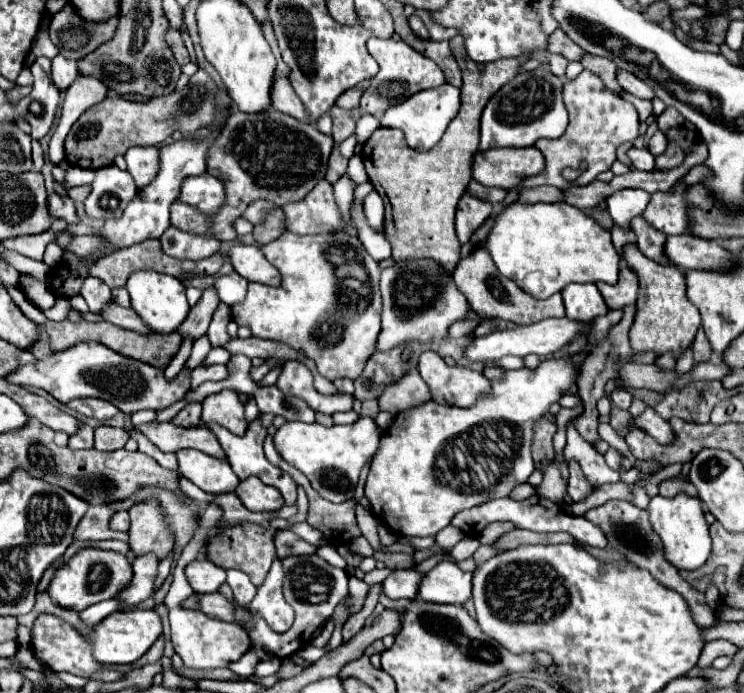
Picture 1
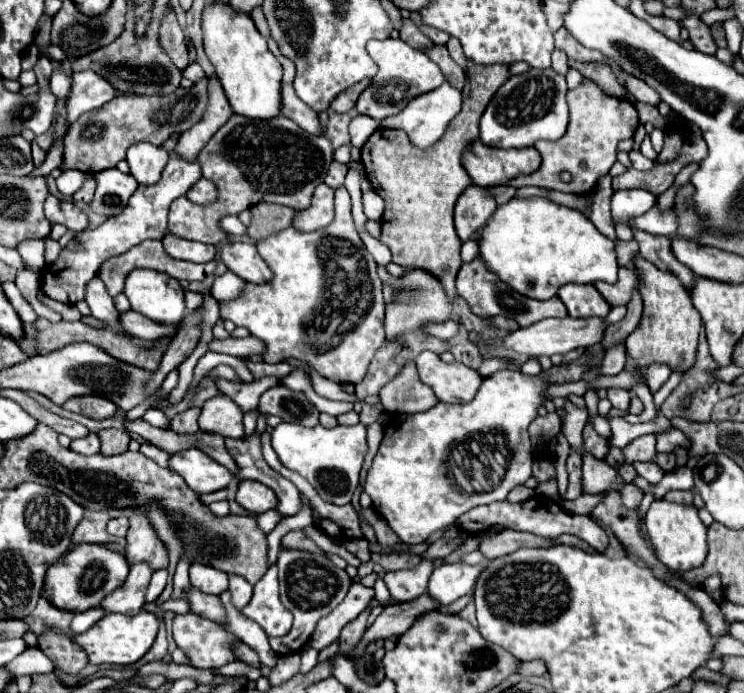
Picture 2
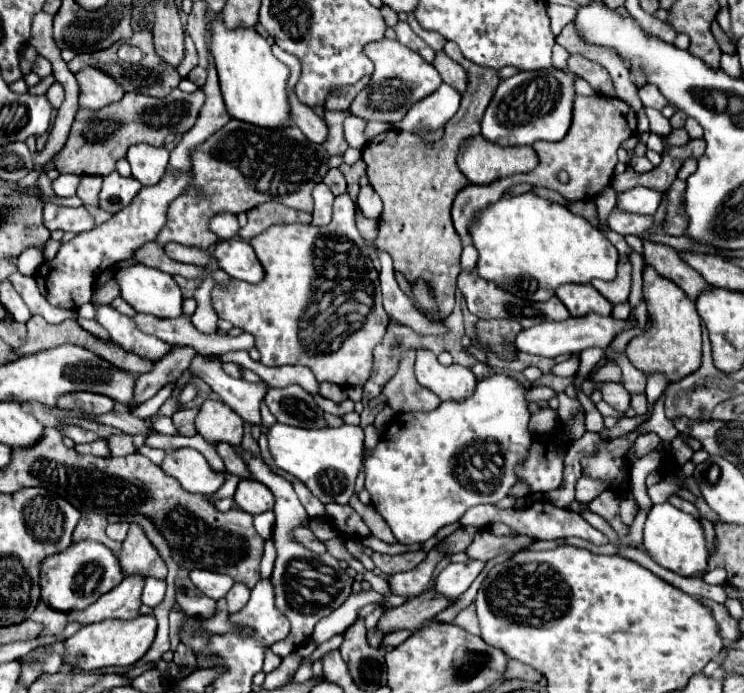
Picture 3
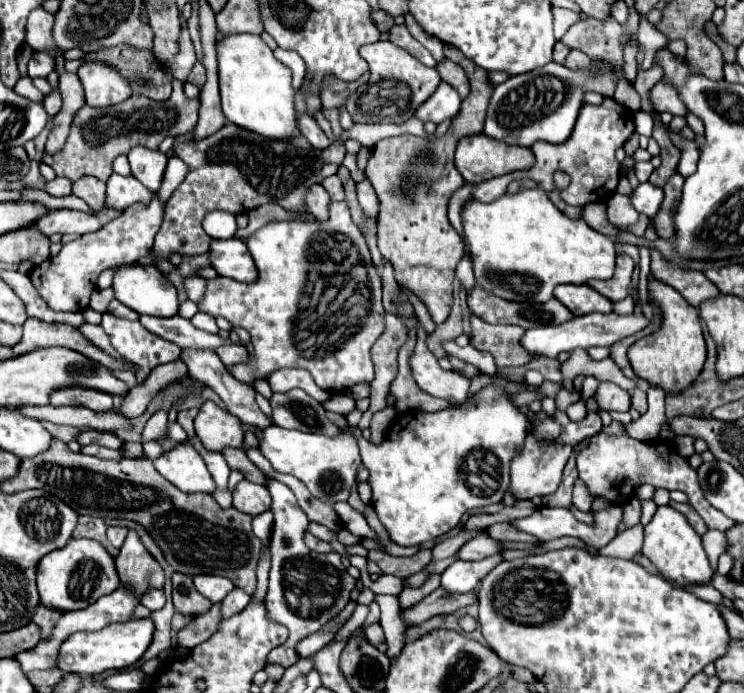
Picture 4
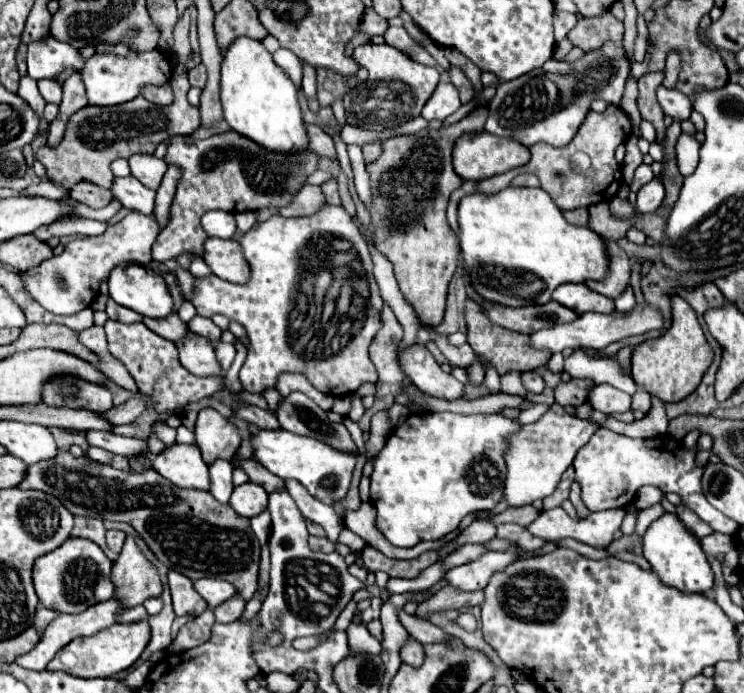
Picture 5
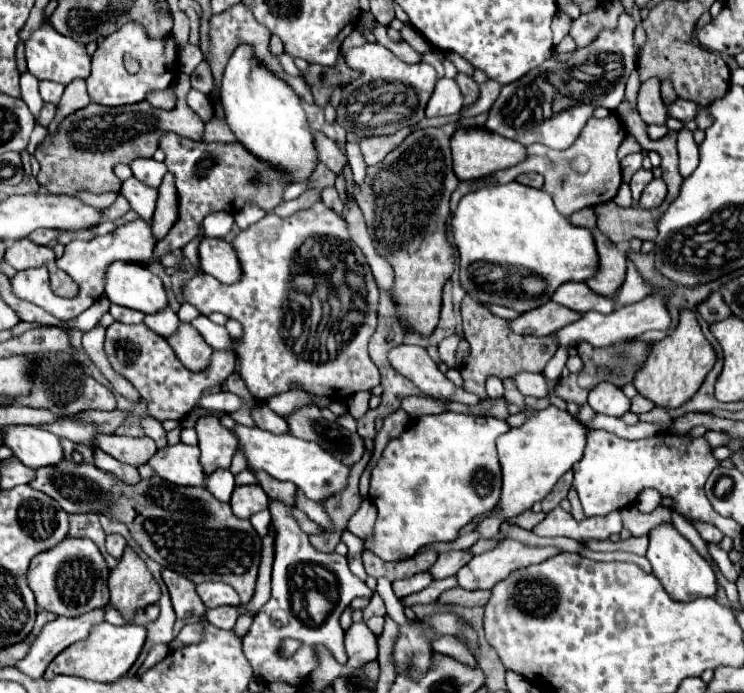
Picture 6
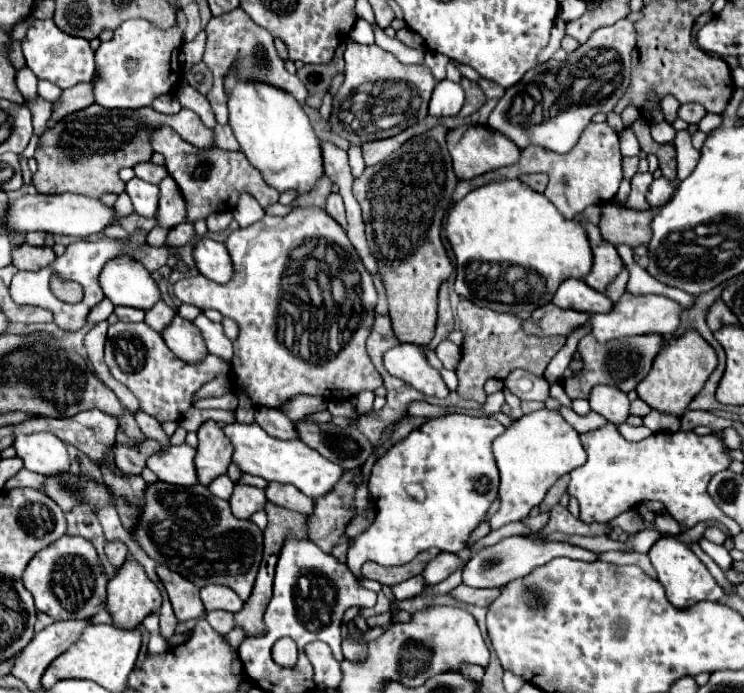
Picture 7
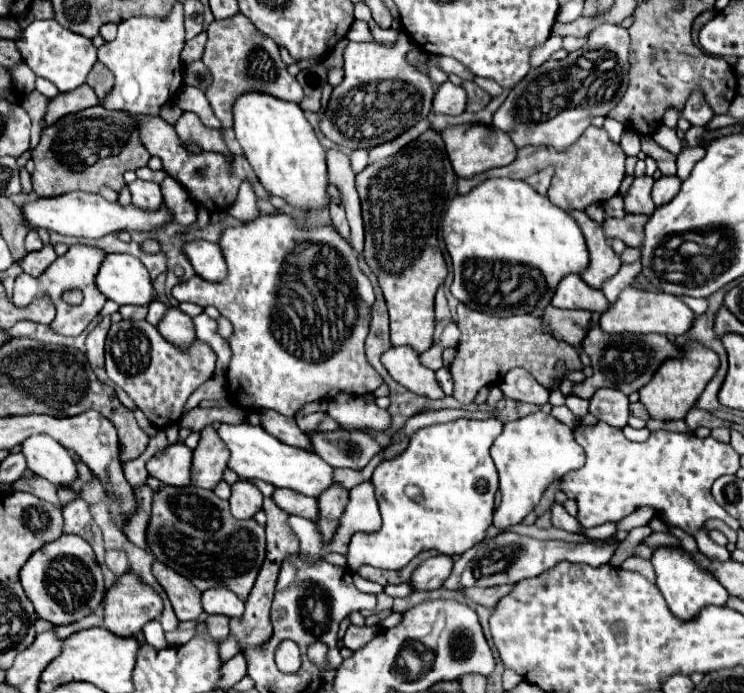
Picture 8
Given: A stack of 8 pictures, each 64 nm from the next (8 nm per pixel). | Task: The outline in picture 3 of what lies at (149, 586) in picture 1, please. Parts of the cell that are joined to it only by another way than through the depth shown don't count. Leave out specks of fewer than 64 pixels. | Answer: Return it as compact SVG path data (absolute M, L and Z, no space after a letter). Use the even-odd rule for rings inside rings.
M128 574L120 586L116 586L112 592L104 594L96 604L88 606L86 610L76 610L68 612L70 622L82 622L82 624L92 624L100 622L106 618L136 618L140 616L140 606L142 606L142 588L144 588L146 576L140 574Z

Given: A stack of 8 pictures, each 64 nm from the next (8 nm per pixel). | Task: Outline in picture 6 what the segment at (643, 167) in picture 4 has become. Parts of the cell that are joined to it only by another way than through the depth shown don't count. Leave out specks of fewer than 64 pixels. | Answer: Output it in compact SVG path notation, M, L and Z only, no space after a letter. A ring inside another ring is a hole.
M640 168L640 170L632 176L630 188L632 188L632 198L634 198L634 202L638 202L640 192L644 190L644 186L646 186L652 178L654 178L654 176L652 176L652 172L650 172L650 170L644 170L644 168Z

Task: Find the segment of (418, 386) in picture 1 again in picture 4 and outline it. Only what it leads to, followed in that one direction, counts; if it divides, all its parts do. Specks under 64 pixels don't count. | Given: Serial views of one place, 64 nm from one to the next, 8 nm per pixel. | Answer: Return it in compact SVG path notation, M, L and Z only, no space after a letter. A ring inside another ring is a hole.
M406 322L406 328L410 330L408 342L400 348L398 352L398 376L392 382L390 394L396 398L394 408L398 412L412 412L412 410L428 410L428 412L438 412L442 408L448 408L450 404L430 396L428 392L422 392L418 384L412 380L412 368L410 368L410 358L416 346L416 330L412 322Z

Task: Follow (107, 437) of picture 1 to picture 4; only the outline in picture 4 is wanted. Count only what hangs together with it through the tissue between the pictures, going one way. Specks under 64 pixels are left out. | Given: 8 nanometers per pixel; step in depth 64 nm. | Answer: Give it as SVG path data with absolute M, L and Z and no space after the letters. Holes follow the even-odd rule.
M124 442L124 448L120 448L120 454L126 458L142 458L142 444L140 442Z

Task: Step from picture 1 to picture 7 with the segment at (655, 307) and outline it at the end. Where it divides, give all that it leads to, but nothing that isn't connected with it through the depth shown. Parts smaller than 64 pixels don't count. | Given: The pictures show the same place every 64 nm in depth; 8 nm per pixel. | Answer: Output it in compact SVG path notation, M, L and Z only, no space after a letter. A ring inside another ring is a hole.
M686 328L682 336L674 340L666 340L662 344L660 352L652 362L648 376L636 386L636 392L646 404L650 404L650 408L666 414L682 416L690 400L702 390L704 382L708 380L716 364L718 364L718 358L714 348L694 328Z

